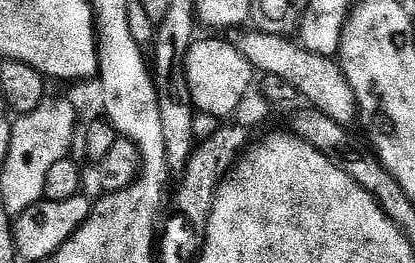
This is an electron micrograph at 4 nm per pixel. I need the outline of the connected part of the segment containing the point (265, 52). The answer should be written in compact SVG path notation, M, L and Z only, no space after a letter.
M252 31L239 41L241 54L253 64L258 74L269 74L278 77L290 86L293 91L302 93L318 112L326 113L335 123L346 127L354 124L357 113L357 101L347 83L345 73L333 57L313 54L300 43L292 42L286 37L275 37L270 33Z

